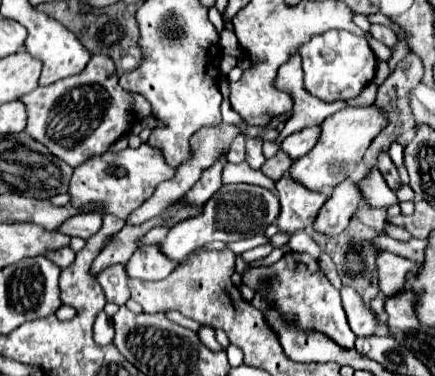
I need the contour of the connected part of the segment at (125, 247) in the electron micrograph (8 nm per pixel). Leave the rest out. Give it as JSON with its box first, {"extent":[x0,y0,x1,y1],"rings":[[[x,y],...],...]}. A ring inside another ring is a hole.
{"extent":[90,217,162,277],"rings":[[[156,217],[156,219],[150,219],[150,221],[146,221],[144,225],[138,225],[138,227],[126,225],[126,227],[114,237],[114,241],[112,241],[106,249],[102,249],[102,253],[94,259],[92,269],[90,269],[90,275],[96,277],[100,271],[104,271],[104,269],[110,267],[110,265],[126,263],[126,261],[130,259],[130,255],[136,251],[136,239],[142,237],[148,229],[158,227],[160,223],[162,223],[162,219]]]}

